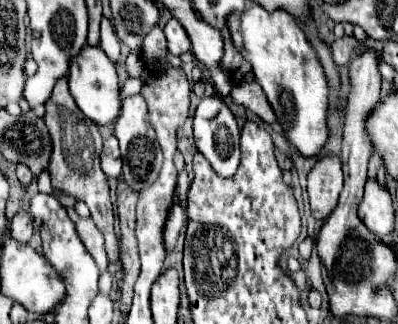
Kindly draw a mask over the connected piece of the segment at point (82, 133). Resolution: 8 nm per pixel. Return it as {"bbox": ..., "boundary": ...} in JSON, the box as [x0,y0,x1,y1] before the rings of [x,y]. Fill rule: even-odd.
{"bbox":[43,78,119,264],"boundary":[[[61,78],[55,84],[53,96],[47,100],[45,106],[47,106],[47,114],[43,120],[47,122],[47,128],[51,130],[51,138],[53,138],[53,154],[51,154],[53,188],[65,190],[71,196],[75,196],[75,200],[81,200],[89,206],[95,226],[105,236],[107,258],[111,264],[117,264],[119,262],[119,240],[113,230],[113,206],[109,200],[107,176],[103,174],[99,166],[99,154],[101,154],[101,144],[103,144],[99,128],[75,106],[75,100],[69,94],[67,78]]]}

